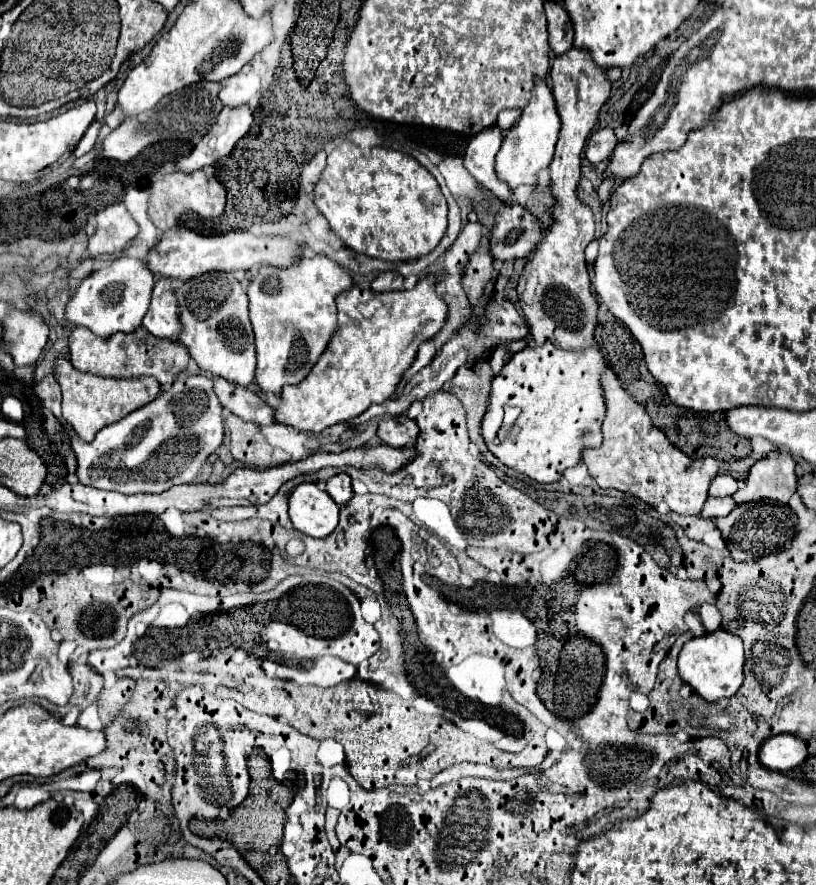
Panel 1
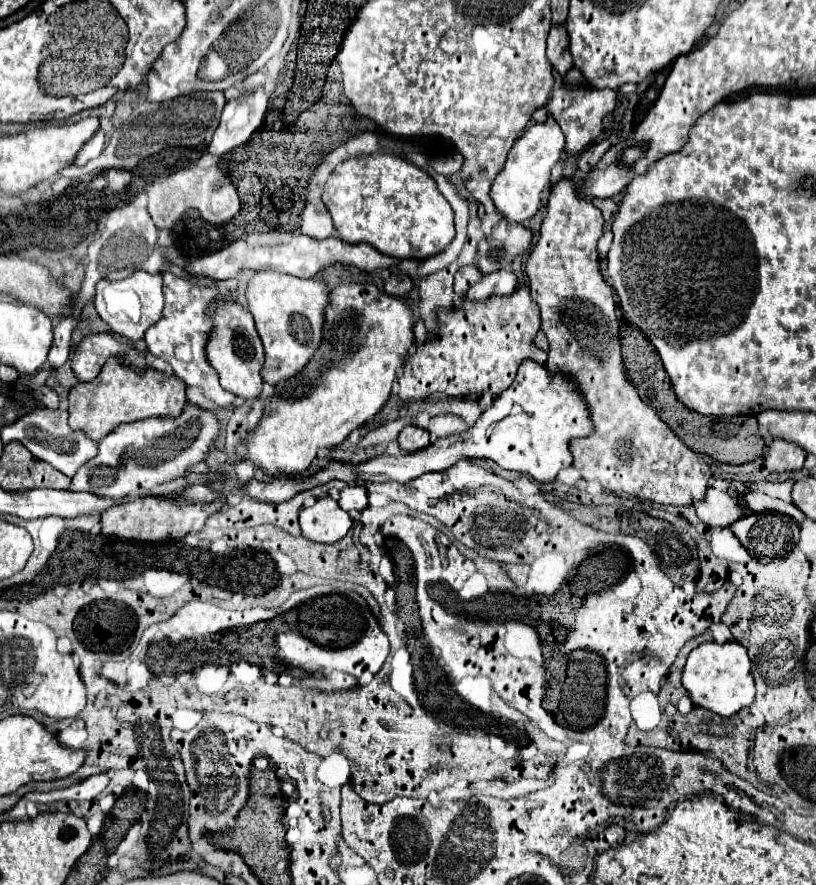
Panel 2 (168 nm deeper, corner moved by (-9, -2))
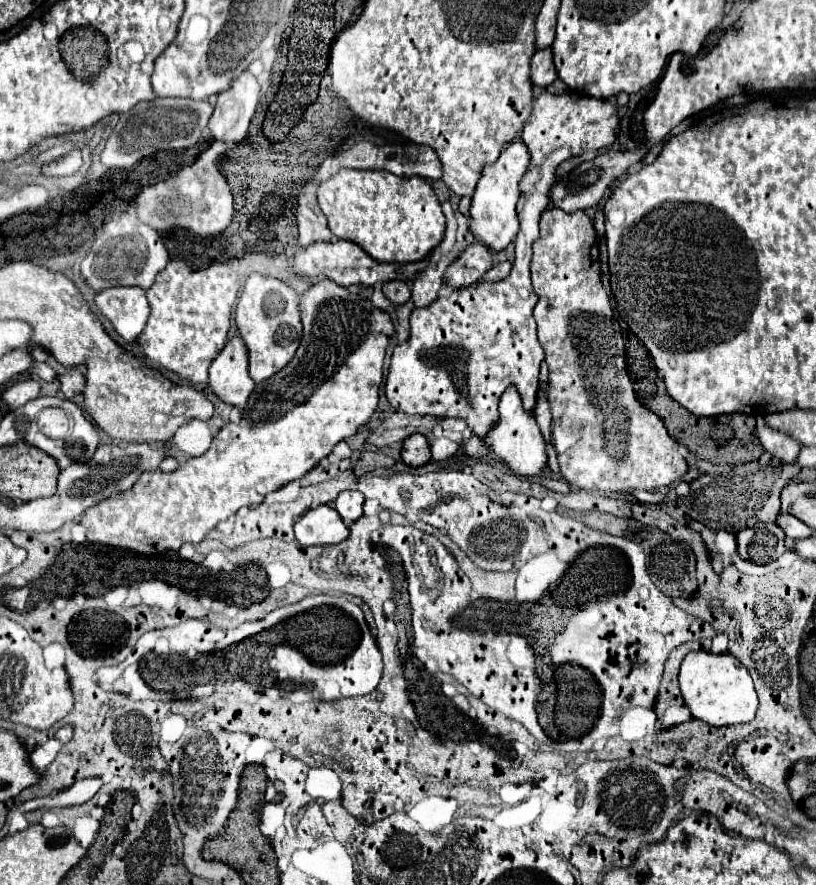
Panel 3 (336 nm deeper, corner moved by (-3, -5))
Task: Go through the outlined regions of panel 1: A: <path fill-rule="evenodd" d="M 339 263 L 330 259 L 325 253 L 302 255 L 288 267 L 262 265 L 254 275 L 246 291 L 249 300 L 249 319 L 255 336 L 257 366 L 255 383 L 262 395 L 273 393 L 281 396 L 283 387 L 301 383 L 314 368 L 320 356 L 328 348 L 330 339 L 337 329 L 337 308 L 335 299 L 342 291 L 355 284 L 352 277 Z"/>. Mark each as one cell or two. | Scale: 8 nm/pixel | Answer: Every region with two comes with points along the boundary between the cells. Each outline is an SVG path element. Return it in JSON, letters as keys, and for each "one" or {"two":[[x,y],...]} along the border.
{"A":"one"}

